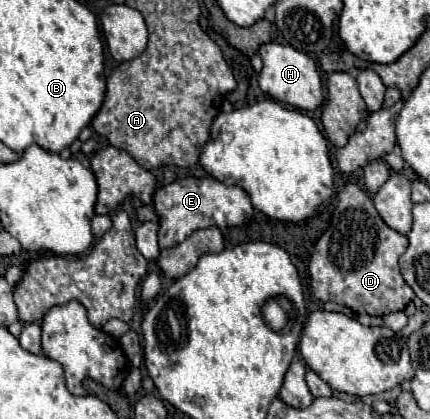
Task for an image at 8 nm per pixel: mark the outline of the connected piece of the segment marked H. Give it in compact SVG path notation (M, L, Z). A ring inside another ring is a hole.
M270 42L270 44L260 46L260 56L264 60L264 68L260 72L258 84L266 94L270 94L272 98L276 98L284 104L300 108L300 110L316 110L324 102L322 78L320 78L316 62L308 54L296 50L288 44Z

